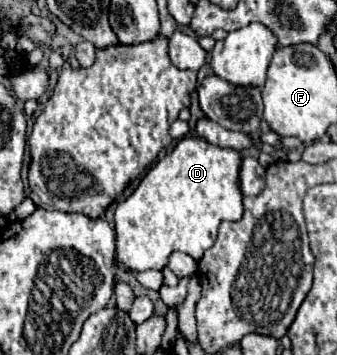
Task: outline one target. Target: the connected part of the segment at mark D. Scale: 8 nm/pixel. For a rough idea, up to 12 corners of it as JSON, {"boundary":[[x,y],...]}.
{"boundary":[[184,137],[116,207],[116,261],[196,261],[242,217],[240,155]]}

